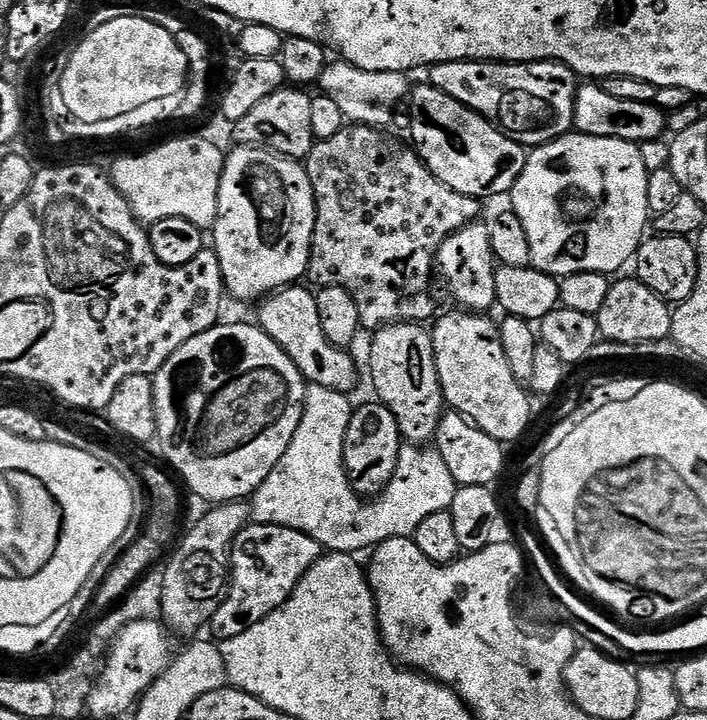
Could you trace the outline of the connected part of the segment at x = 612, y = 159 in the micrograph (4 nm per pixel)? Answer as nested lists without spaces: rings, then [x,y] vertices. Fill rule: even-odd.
[[[573,130],[549,144],[533,147],[510,193],[514,210],[518,218],[522,218],[526,238],[530,238],[531,267],[557,278],[587,272],[611,277],[619,268],[627,264],[629,267],[646,239],[647,228],[650,228],[646,202],[648,174],[646,162],[642,162],[640,145],[618,138],[587,136]]]

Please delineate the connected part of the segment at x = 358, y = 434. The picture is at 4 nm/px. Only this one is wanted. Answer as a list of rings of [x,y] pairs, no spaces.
[[[371,403],[362,405],[357,412],[355,409],[349,415],[344,439],[344,469],[352,489],[361,498],[375,498],[386,490],[390,478],[394,478],[402,447],[402,437],[394,414],[390,414],[385,404]]]

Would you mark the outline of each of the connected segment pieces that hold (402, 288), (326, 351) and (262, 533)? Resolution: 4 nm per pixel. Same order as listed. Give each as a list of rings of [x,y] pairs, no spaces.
[[[346,126],[334,138],[317,140],[306,161],[316,199],[307,279],[313,280],[317,289],[345,288],[358,306],[361,325],[371,330],[385,324],[420,324],[437,315],[432,301],[432,276],[434,280],[438,268],[436,255],[455,232],[477,223],[482,216],[477,197],[450,190],[426,167],[411,143],[403,144],[388,134],[378,128]]]
[[[289,286],[273,292],[259,305],[260,320],[258,327],[298,366],[298,370],[304,375],[308,384],[326,386],[326,390],[338,390],[345,394],[352,391],[360,384],[360,372],[356,369],[356,360],[351,356],[351,351],[334,346],[326,333],[322,331],[322,322],[318,318],[318,302],[316,292],[311,287]]]
[[[255,522],[245,524],[243,530],[237,534],[235,542],[232,543],[232,571],[228,585],[228,597],[222,602],[222,606],[218,606],[215,618],[210,621],[210,628],[216,631],[215,639],[223,642],[230,638],[238,638],[238,634],[246,634],[246,630],[250,630],[250,626],[254,626],[258,622],[262,622],[262,618],[274,614],[274,610],[278,610],[278,606],[282,606],[286,602],[286,598],[290,598],[290,594],[294,594],[294,586],[298,586],[298,582],[302,582],[306,570],[310,570],[310,566],[314,566],[314,562],[318,562],[321,555],[320,544],[314,542],[314,538],[310,538],[310,534],[302,534],[302,530],[290,530],[286,526],[277,524],[257,524]]]

